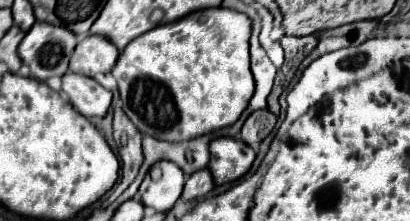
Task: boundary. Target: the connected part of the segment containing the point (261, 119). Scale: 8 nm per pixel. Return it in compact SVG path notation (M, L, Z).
M268 108L252 112L252 114L246 118L244 126L242 126L242 132L240 132L242 140L244 140L246 144L256 144L256 142L260 142L262 138L266 138L266 136L272 132L276 120L278 120L278 116L274 116Z

